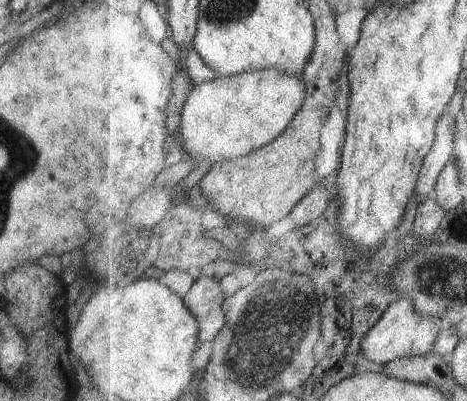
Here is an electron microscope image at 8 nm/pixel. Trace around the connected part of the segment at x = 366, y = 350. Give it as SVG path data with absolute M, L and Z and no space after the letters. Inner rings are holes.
M409 296L393 302L385 310L384 316L367 332L365 339L362 339L363 357L386 365L397 358L425 356L431 352L443 330L443 321L438 317L422 316L414 307L414 301Z

